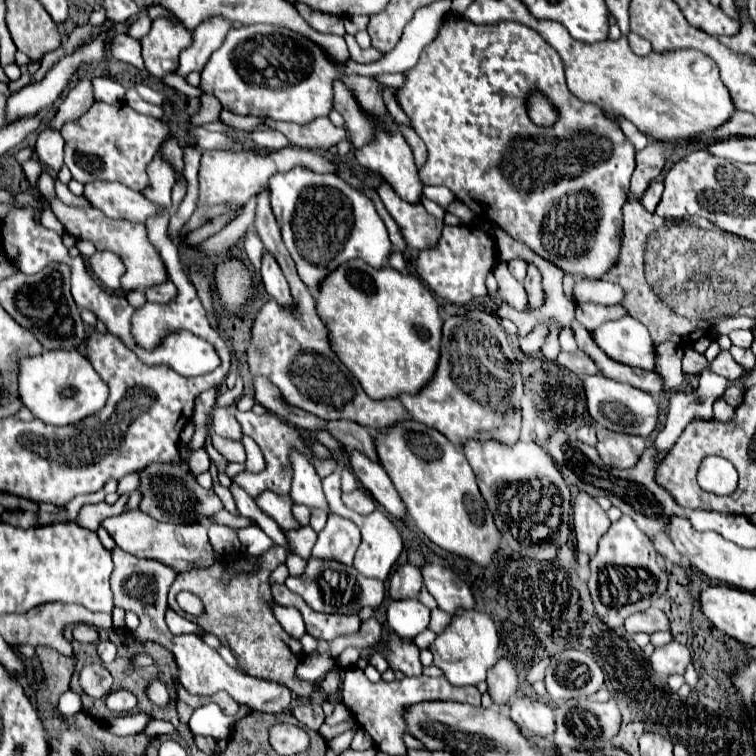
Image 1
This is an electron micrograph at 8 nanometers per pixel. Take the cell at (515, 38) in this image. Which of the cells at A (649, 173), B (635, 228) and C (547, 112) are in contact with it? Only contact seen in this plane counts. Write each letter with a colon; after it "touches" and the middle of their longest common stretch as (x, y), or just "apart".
A: touches (632, 174)
B: touches (621, 239)
C: touches (550, 105)

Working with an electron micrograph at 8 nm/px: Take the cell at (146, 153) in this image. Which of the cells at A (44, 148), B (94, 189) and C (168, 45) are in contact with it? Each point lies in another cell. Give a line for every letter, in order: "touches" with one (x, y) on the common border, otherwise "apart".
A: touches (63, 146)
B: touches (114, 181)
C: apart

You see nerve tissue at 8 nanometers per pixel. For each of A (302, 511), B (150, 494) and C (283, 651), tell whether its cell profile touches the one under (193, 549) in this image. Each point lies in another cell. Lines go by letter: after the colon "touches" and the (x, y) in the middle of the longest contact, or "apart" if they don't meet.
A: apart
B: touches (160, 520)
C: touches (199, 568)

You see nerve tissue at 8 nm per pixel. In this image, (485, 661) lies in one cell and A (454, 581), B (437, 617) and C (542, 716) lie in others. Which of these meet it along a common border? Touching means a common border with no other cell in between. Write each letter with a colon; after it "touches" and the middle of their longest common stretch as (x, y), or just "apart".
A: touches (463, 608)
B: touches (446, 626)
C: apart

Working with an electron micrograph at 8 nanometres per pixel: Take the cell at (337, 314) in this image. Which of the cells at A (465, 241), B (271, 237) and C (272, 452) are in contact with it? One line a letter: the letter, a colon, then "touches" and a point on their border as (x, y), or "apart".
A: touches (428, 288)
B: touches (340, 359)
C: apart

